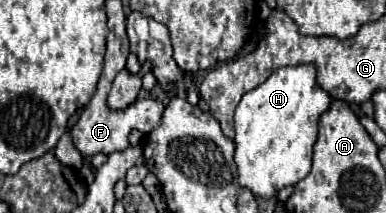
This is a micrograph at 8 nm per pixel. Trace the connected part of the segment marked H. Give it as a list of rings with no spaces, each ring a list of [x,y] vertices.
[[[297,65],[281,67],[273,71],[267,81],[263,81],[253,91],[245,93],[235,109],[235,163],[237,179],[241,187],[247,187],[257,197],[273,197],[281,187],[295,185],[309,175],[313,145],[317,141],[319,117],[329,109],[333,97],[323,91],[315,81],[315,65]]]

